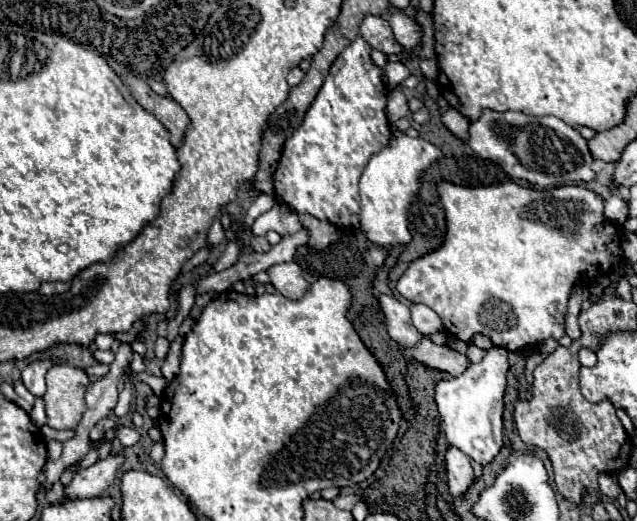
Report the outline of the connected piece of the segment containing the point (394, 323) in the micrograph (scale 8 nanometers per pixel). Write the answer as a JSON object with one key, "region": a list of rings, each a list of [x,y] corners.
{"region":[[[377,296],[379,306],[385,314],[385,322],[387,322],[387,332],[389,336],[405,346],[413,346],[417,344],[423,336],[413,328],[411,324],[411,316],[409,316],[409,308],[405,304],[401,304],[397,298],[393,296]]]}

